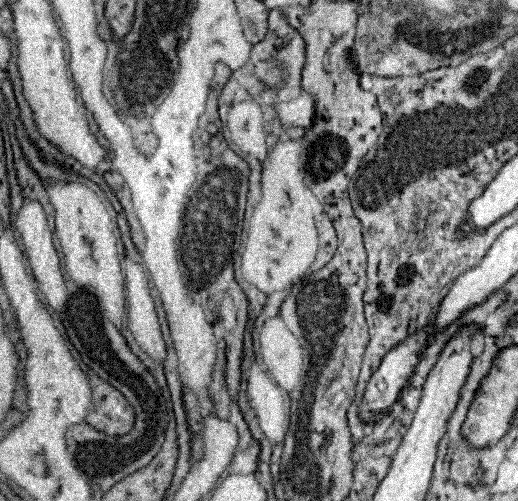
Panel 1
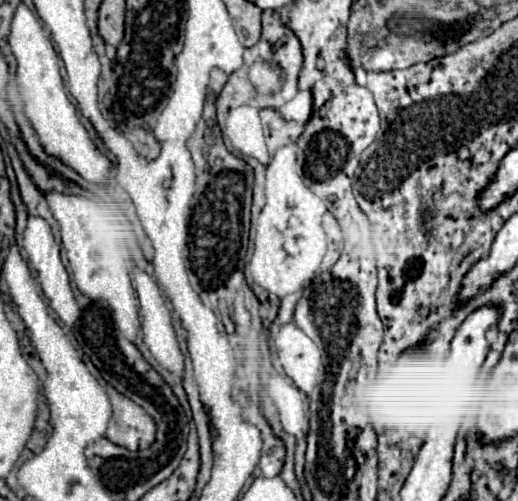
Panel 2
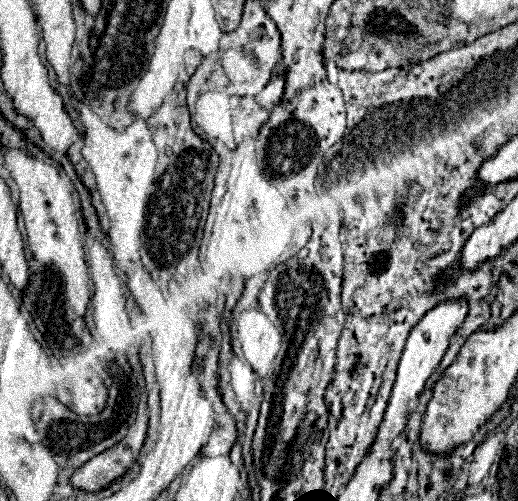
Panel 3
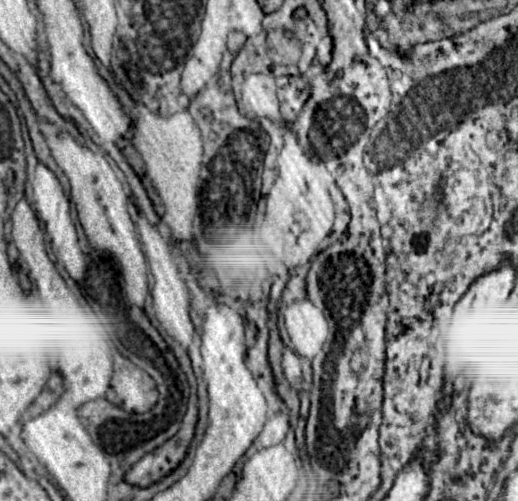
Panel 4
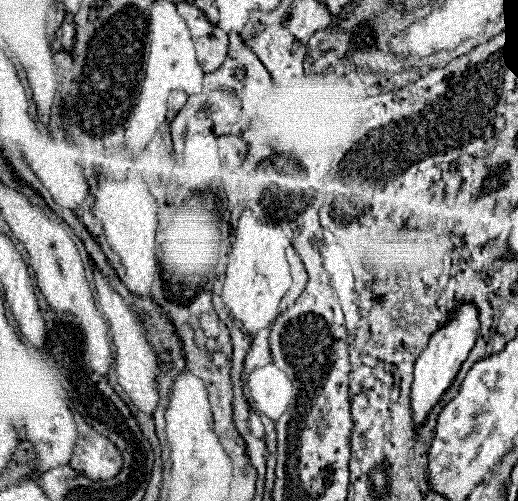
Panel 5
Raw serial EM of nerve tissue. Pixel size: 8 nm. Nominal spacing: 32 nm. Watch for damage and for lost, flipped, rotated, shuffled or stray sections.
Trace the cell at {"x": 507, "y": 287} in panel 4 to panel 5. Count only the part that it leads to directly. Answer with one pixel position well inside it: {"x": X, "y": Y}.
{"x": 447, "y": 353}

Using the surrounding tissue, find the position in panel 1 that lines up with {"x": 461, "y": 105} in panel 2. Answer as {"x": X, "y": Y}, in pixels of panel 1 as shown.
{"x": 463, "y": 115}

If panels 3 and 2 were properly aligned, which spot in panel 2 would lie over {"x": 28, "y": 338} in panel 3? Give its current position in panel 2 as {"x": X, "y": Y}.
{"x": 84, "y": 370}

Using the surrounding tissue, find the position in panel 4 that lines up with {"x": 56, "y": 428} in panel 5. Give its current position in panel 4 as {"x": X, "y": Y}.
{"x": 93, "y": 359}

